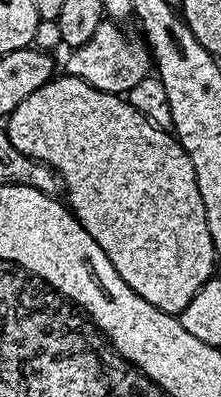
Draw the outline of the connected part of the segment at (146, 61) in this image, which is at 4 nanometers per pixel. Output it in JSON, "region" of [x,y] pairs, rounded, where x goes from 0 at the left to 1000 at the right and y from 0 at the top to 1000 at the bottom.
{"region":[[[489,45],[462,48],[457,63],[430,73],[430,86],[376,106],[376,116],[326,123],[294,151],[290,189],[335,191],[412,217],[430,227],[579,237],[593,217],[647,207],[647,196],[679,189],[683,144],[674,123],[633,88],[579,91],[543,58]]]}

